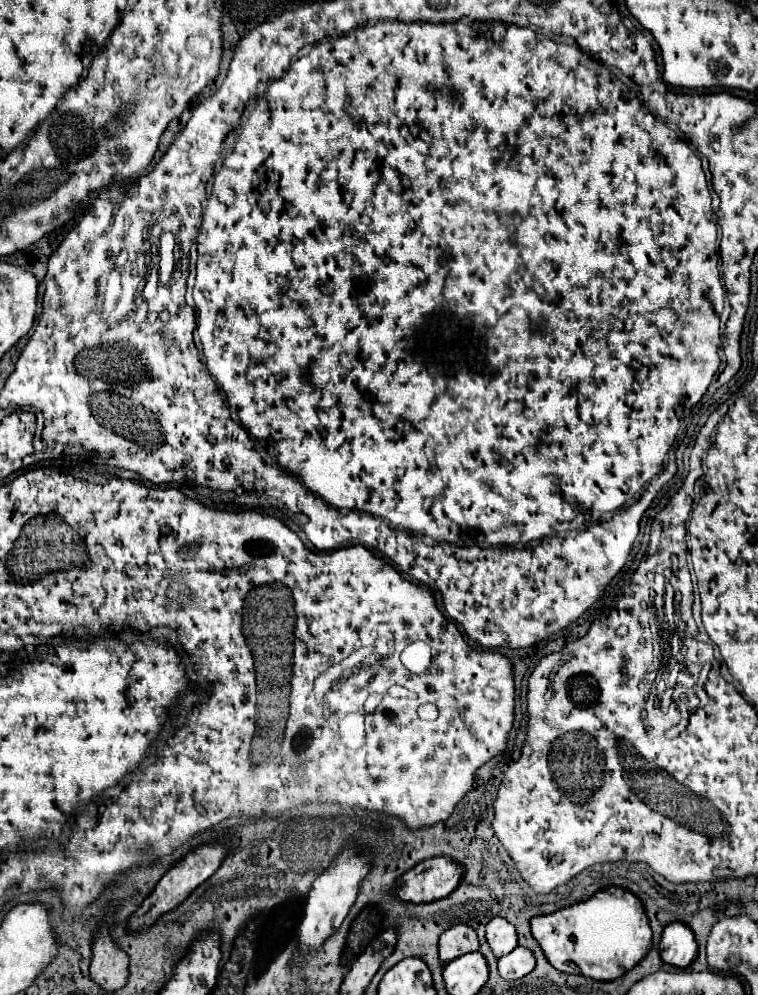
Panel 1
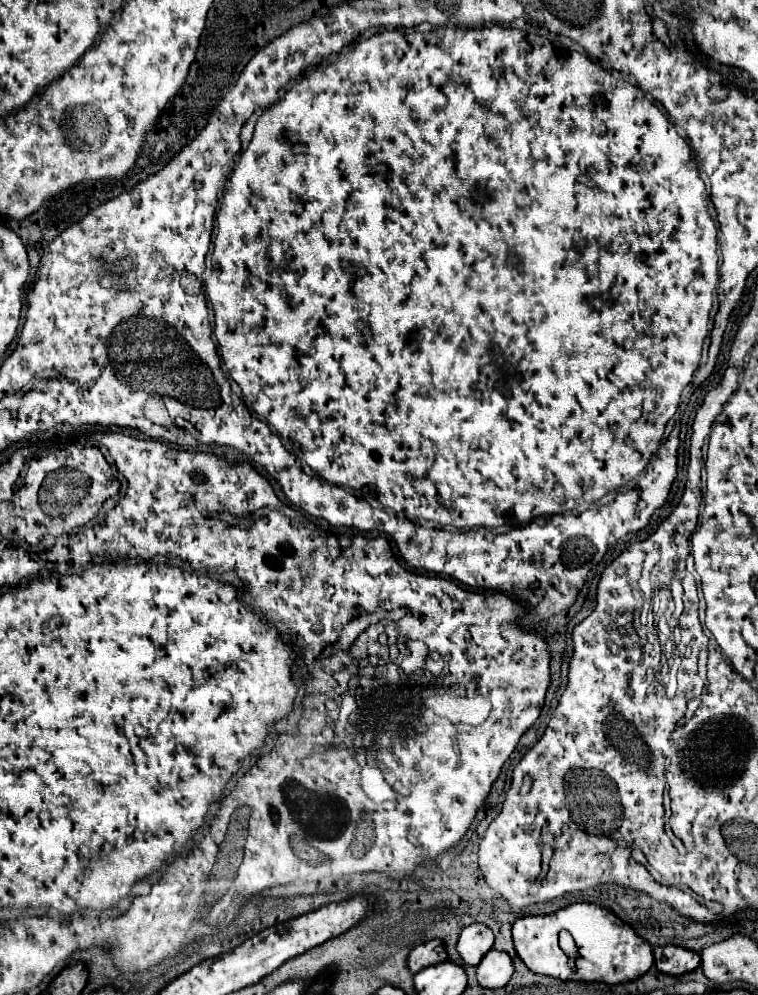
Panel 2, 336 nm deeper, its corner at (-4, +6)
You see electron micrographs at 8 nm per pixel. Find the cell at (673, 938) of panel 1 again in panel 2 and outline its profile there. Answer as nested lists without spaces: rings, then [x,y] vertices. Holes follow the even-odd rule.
[[[660,946],[654,950],[654,960],[656,968],[670,976],[682,976],[700,966],[700,956],[696,952],[678,946]]]

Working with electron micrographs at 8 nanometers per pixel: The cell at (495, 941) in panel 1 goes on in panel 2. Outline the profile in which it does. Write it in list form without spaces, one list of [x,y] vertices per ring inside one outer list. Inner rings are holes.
[[[472,924],[462,930],[458,944],[456,944],[456,950],[466,964],[478,966],[478,962],[492,948],[492,944],[494,944],[492,930],[484,924]]]

